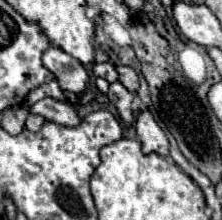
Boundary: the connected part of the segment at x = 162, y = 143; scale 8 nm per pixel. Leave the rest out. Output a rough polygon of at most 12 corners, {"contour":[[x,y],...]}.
{"contour":[[149,110],[137,116],[135,128],[145,154],[169,158],[169,140]]}

